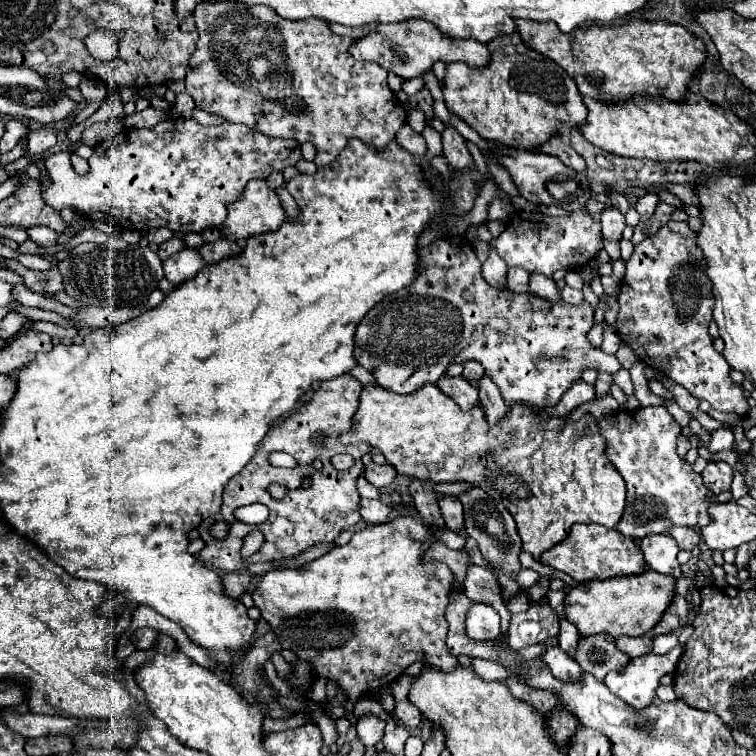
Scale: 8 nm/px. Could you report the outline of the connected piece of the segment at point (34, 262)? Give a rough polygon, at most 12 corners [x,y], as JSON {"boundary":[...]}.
{"boundary":[[16,252],[21,264],[33,270],[46,271],[52,263],[36,255]]}

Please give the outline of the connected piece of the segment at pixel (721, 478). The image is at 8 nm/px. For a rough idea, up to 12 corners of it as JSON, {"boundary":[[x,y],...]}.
{"boundary":[[710,462],[704,484],[716,494],[730,490],[734,470],[726,462]]}

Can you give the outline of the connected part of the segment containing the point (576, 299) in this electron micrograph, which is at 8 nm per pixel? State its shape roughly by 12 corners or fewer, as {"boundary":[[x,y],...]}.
{"boundary":[[570,286],[560,290],[560,296],[568,304],[582,304],[582,290]]}

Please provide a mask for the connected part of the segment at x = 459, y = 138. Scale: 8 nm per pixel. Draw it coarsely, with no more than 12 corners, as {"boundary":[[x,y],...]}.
{"boundary":[[454,126],[444,128],[444,156],[454,168],[468,168],[472,156]]}

